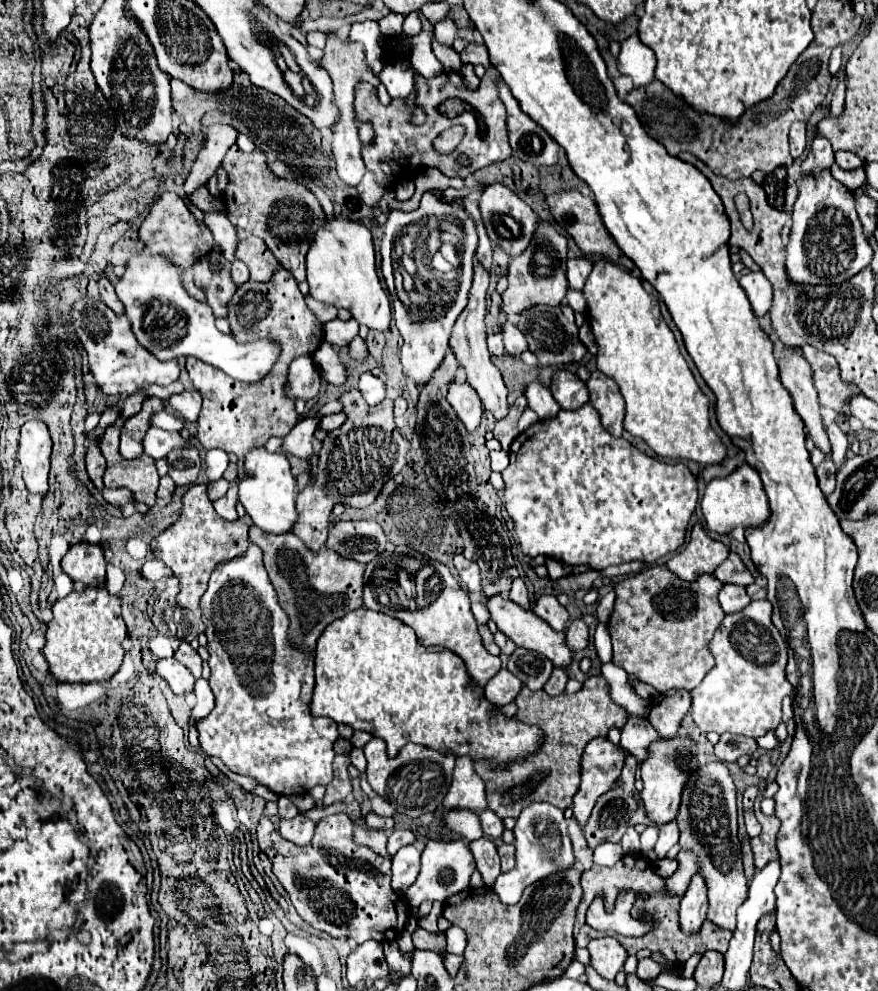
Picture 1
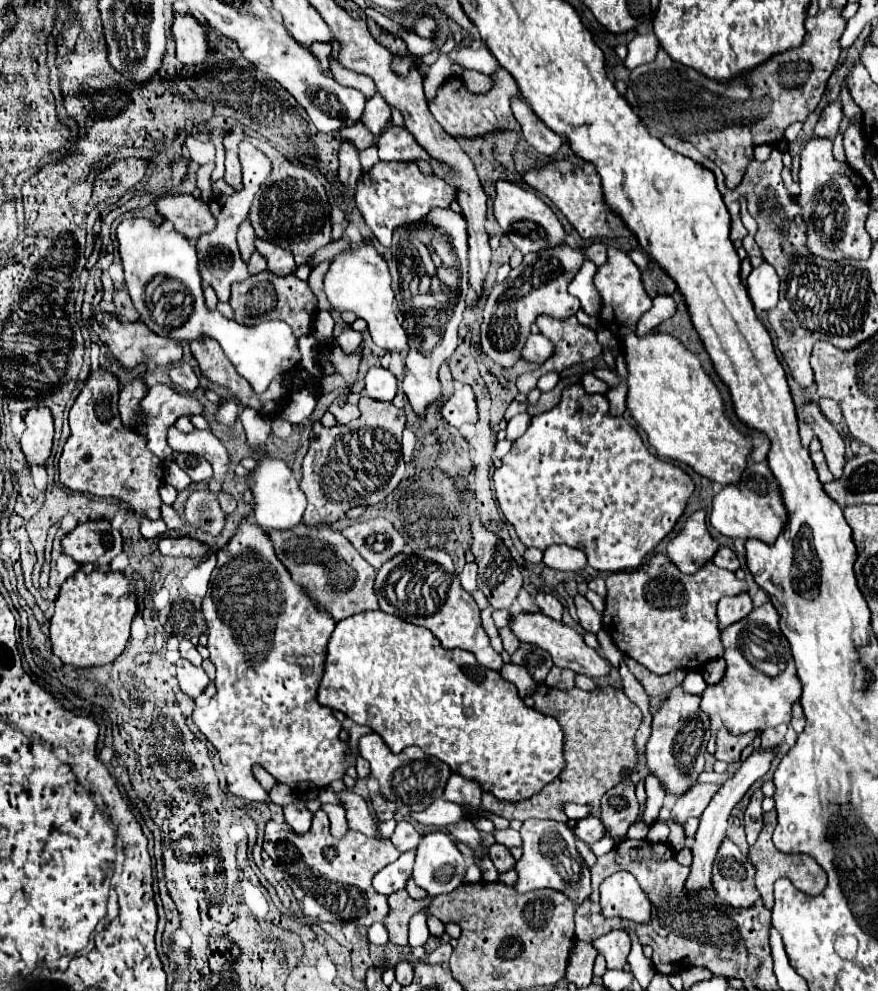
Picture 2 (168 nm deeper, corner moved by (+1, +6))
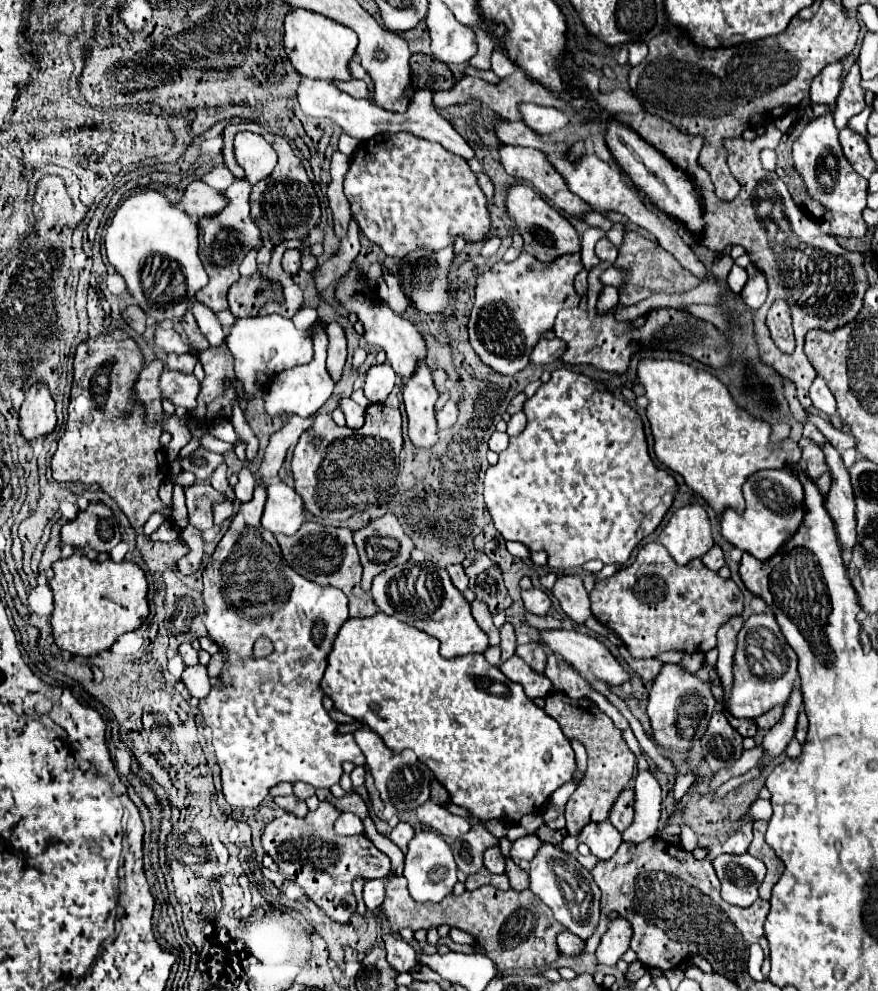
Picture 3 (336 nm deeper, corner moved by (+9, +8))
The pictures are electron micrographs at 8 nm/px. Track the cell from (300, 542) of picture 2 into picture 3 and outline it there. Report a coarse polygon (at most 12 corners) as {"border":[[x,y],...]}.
{"border":[[303,523],[275,535],[285,561],[349,599],[349,617],[377,613],[361,591],[351,529]]}

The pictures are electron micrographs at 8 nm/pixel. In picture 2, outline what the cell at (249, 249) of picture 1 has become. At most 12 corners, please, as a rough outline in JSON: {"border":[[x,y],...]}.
{"border":[[257,239],[257,251],[269,271],[289,275],[295,269],[293,253]]}

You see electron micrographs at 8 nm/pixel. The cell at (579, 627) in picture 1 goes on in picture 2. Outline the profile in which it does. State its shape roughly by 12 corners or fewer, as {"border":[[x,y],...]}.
{"border":[[581,593],[573,597],[581,627],[597,633],[601,613]]}

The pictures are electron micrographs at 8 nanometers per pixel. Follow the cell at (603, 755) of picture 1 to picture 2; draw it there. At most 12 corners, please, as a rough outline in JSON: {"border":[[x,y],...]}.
{"border":[[585,817],[577,823],[575,837],[583,843],[609,837],[599,817]]}

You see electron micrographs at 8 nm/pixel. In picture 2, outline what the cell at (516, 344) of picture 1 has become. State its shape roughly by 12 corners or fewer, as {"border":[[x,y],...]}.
{"border":[[529,335],[523,359],[545,363],[553,343],[543,335]]}

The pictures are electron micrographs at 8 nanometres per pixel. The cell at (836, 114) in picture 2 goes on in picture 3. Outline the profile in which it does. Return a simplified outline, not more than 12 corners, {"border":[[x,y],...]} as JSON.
{"border":[[843,63],[827,65],[811,83],[811,103],[833,105]]}

